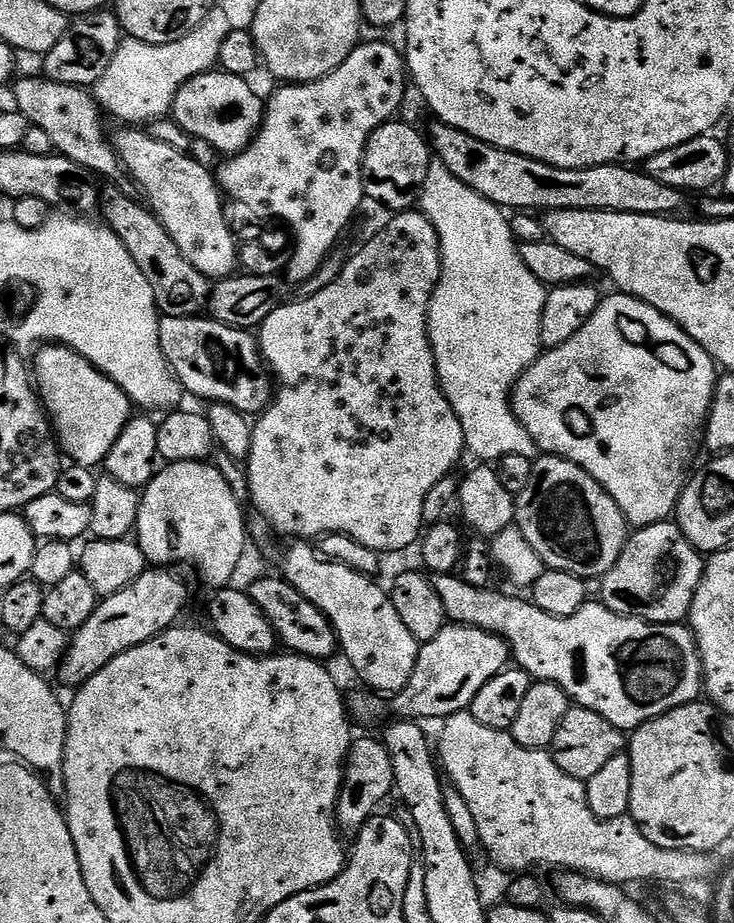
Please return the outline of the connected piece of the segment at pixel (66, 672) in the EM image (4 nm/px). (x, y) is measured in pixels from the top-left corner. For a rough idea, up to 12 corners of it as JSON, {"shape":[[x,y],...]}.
{"shape":[[156,566],[105,596],[58,677],[81,688],[118,654],[173,627],[188,604]]}

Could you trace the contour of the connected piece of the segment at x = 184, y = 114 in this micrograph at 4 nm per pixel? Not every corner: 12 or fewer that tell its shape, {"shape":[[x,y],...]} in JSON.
{"shape":[[203,72],[170,116],[193,140],[235,154],[265,101],[243,76]]}

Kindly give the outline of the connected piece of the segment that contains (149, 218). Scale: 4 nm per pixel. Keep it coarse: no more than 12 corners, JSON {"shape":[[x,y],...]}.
{"shape":[[105,187],[103,223],[174,318],[208,307],[208,277],[135,195]]}

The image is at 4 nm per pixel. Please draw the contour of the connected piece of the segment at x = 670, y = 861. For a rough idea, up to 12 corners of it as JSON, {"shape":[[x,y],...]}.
{"shape":[[465,710],[438,764],[512,874],[688,884],[706,852],[600,820],[551,751]]}

